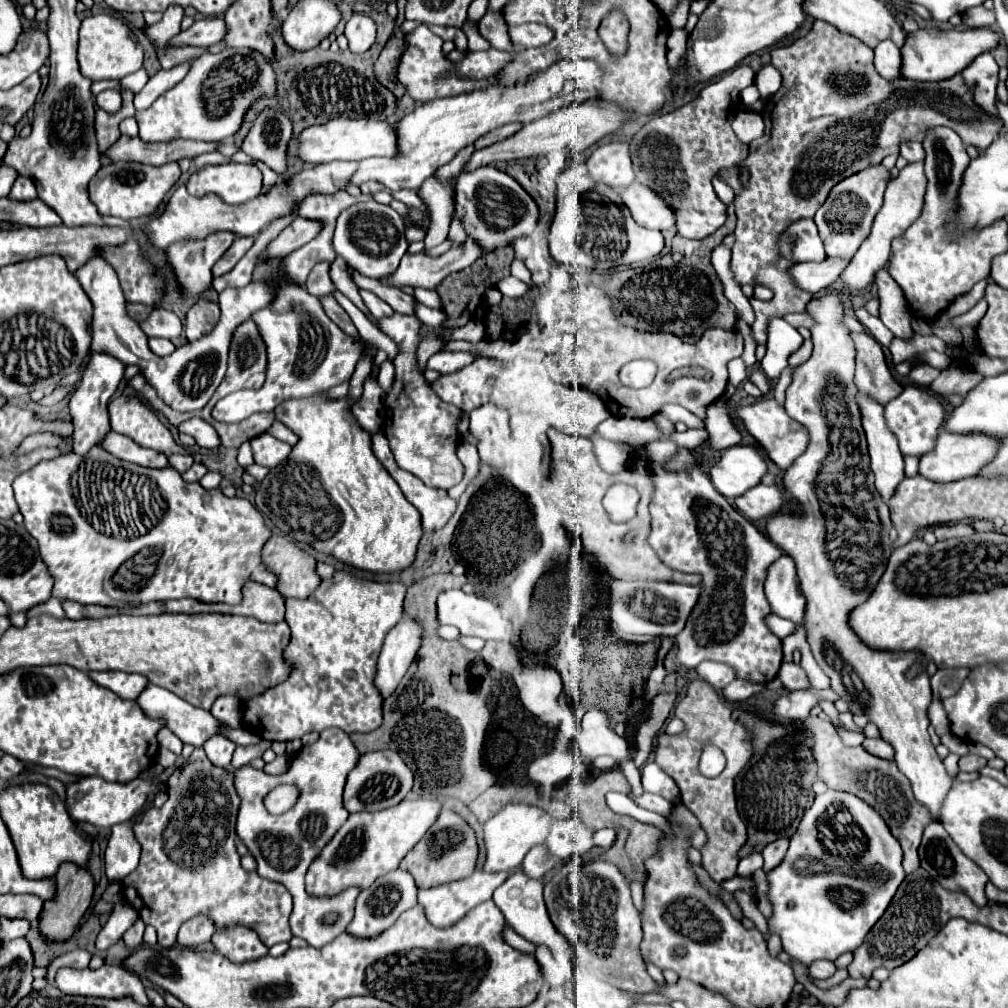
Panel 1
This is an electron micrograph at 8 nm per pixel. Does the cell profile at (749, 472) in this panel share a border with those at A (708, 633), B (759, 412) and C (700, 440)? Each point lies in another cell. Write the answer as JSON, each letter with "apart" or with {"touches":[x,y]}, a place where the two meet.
{"A":{"touches":[715,487]},"B":{"touches":[764,452]},"C":"apart"}

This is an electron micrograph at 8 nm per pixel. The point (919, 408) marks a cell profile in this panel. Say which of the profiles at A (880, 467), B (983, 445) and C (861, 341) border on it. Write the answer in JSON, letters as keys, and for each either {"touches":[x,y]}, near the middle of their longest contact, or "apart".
{"A":{"touches":[892,432]},"B":{"touches":[934,446]},"C":{"touches":[895,396]}}

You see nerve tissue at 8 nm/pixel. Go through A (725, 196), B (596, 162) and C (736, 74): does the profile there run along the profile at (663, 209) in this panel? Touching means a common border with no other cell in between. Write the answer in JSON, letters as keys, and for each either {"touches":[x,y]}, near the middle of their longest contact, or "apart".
{"A":"apart","B":{"touches":[627,185]},"C":{"touches":[660,197]}}

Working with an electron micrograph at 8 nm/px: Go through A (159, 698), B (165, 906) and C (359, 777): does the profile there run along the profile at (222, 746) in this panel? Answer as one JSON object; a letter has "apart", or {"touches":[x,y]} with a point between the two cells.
{"A":{"touches":[221,736]},"B":{"touches":[209,759]},"C":"apart"}

